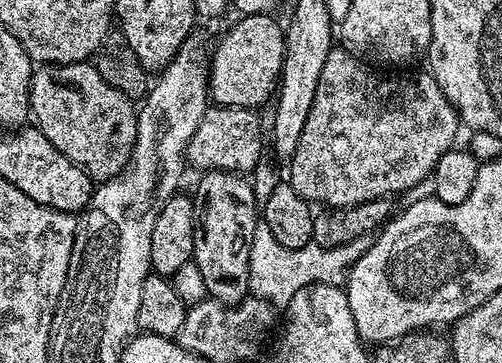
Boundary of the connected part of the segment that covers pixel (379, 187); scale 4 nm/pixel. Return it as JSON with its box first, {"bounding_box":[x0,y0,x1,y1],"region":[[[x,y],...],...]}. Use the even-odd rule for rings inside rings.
{"bounding_box":[294,49,461,209],"region":[[[346,49],[329,53],[317,81],[309,121],[305,121],[305,133],[295,150],[294,162],[303,166],[303,198],[315,205],[323,203],[319,205],[327,209],[355,207],[417,185],[432,174],[438,159],[456,146],[455,134],[461,128],[459,114],[443,91],[425,97],[425,113],[415,109],[407,111],[403,119],[373,117],[363,123],[353,113],[353,99],[347,97],[351,71],[363,62]]]}

